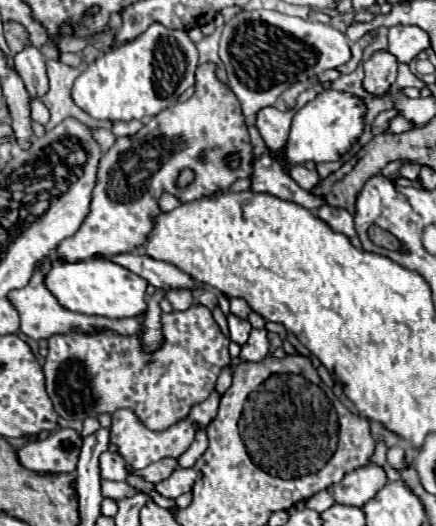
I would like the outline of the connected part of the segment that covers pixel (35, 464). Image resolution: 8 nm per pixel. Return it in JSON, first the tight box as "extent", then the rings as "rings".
{"extent":[16,428,82,474],"rings":[[[60,428],[44,440],[30,440],[16,450],[20,464],[40,474],[74,472],[78,464],[82,438],[72,428]]]}

